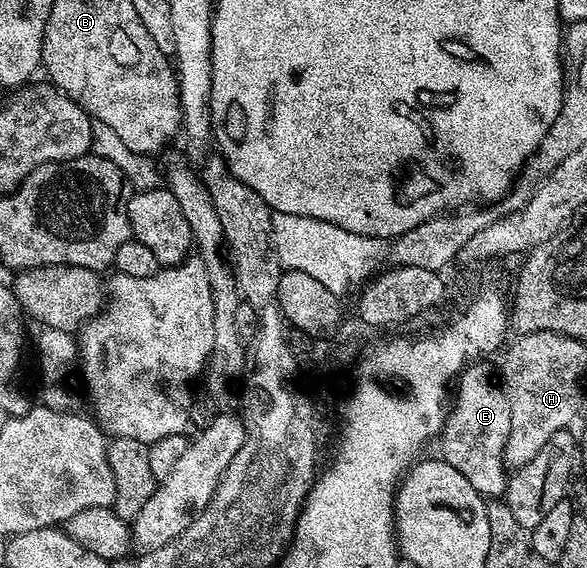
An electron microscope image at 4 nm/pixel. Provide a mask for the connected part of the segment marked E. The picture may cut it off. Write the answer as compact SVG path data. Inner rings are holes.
M475 361L467 365L456 382L456 396L452 398L448 415L444 420L444 436L450 439L450 465L468 478L469 484L486 498L501 497L506 491L506 472L497 461L501 457L502 448L511 426L511 415L508 411L506 394L496 385L492 378L489 361ZM489 456L495 462L478 462Z

